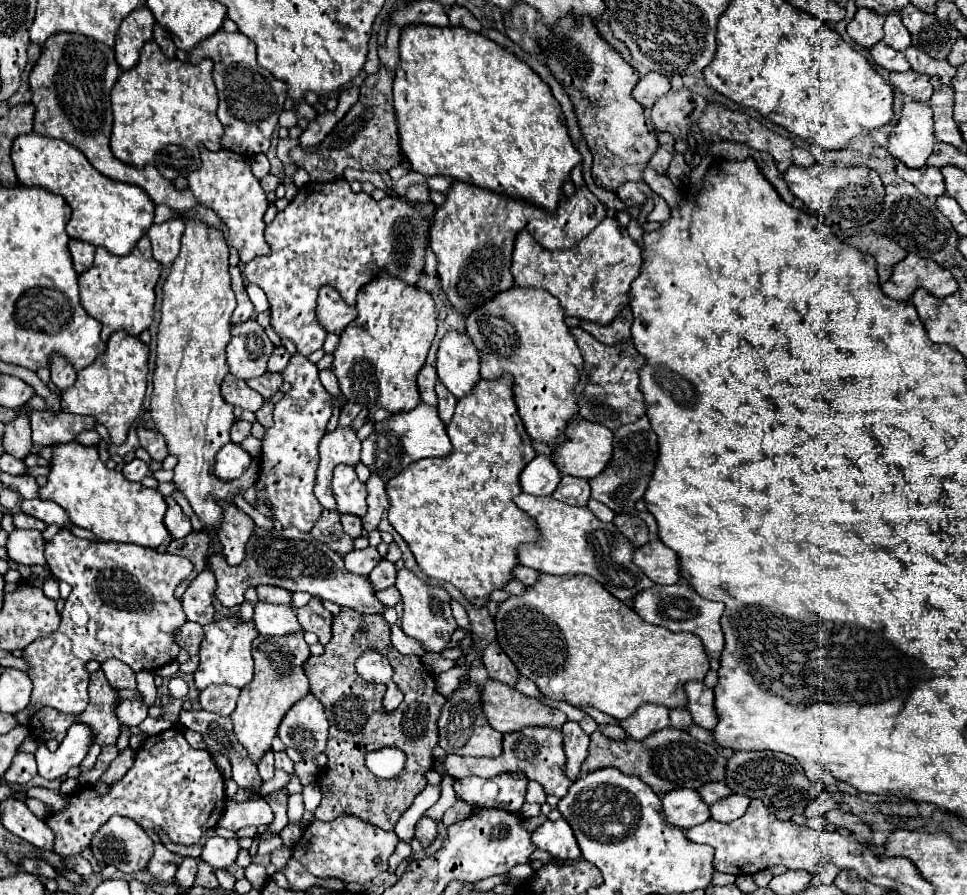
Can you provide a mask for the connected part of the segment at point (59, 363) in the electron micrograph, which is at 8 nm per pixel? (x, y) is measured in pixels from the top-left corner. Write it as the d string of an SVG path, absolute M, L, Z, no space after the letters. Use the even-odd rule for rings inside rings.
M52 358L50 378L58 386L58 390L62 392L74 384L76 370L72 370L72 366L68 366L68 362L64 362L64 358Z

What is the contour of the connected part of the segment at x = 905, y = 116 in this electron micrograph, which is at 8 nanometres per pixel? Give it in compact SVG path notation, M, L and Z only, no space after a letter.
M910 100L902 108L902 116L888 136L888 152L910 168L926 164L934 150L932 108L928 104Z

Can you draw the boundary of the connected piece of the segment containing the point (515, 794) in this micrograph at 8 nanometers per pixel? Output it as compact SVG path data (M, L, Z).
M498 774L494 778L468 776L454 780L456 798L474 808L498 808L518 812L526 800L528 778L524 774Z

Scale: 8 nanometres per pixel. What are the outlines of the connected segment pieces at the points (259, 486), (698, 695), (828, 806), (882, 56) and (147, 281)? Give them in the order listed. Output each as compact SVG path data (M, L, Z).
M292 354L288 366L280 372L284 382L290 382L290 390L282 396L280 402L274 404L274 426L266 430L262 438L262 460L260 460L260 470L258 470L258 480L256 480L256 492L262 492L264 502L272 506L274 518L284 526L296 526L300 532L310 532L316 520L322 514L320 502L316 502L314 496L314 482L316 482L316 466L318 466L318 444L320 438L324 436L324 428L332 416L332 396L324 390L324 386L318 380L318 368L302 354Z
M686 682L684 684L686 690L686 698L688 698L688 712L694 720L694 724L712 730L716 726L718 714L714 710L714 692L712 688L706 688L704 682Z
M822 792L816 800L812 800L804 812L806 818L812 818L812 816L824 816L828 810L834 810L838 808L838 802L828 794L828 792Z
M878 42L870 48L870 54L874 58L874 62L890 72L908 72L910 70L910 64L908 60L904 58L902 52L896 52L892 50L890 46L886 46L884 42Z
M146 234L136 242L134 250L128 256L114 256L104 248L96 248L92 268L78 276L78 288L82 308L92 318L102 322L100 336L104 342L116 330L124 330L130 336L138 336L150 326L154 312L154 286L158 282L160 272L162 266L158 262L152 262L150 240Z

